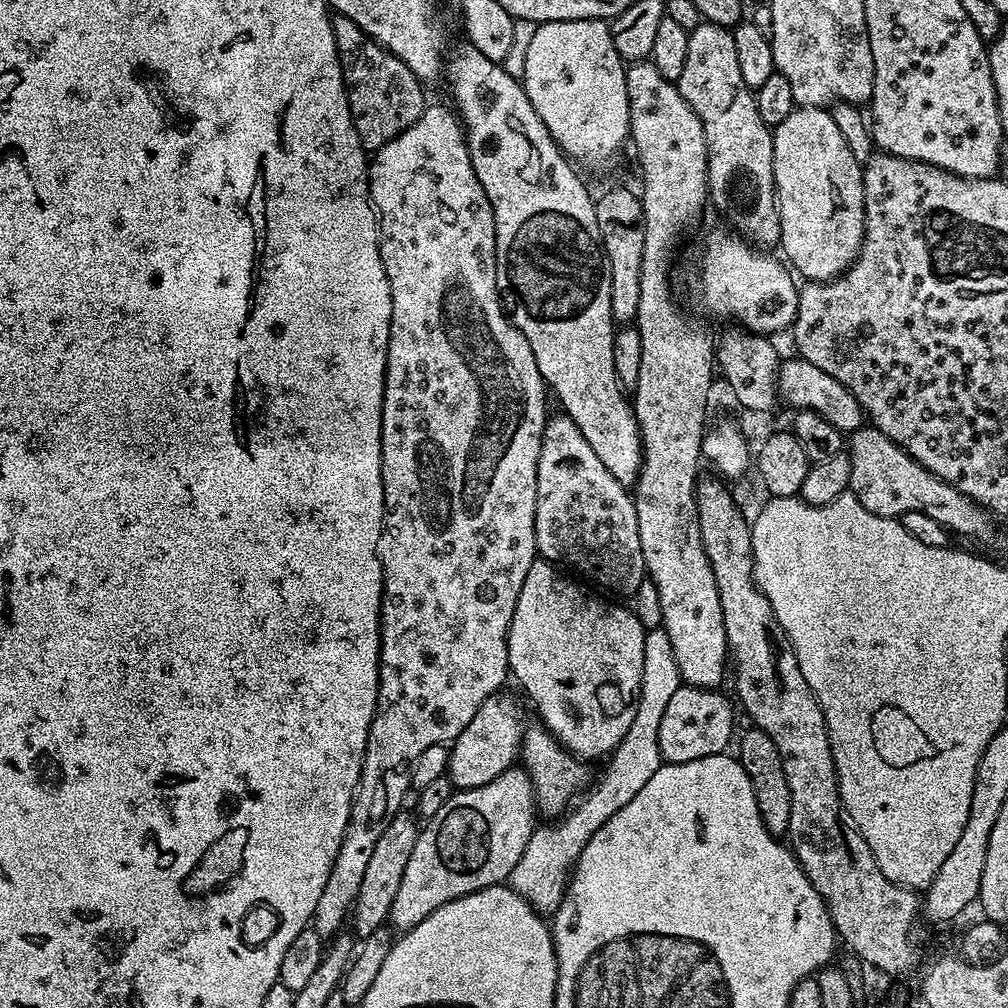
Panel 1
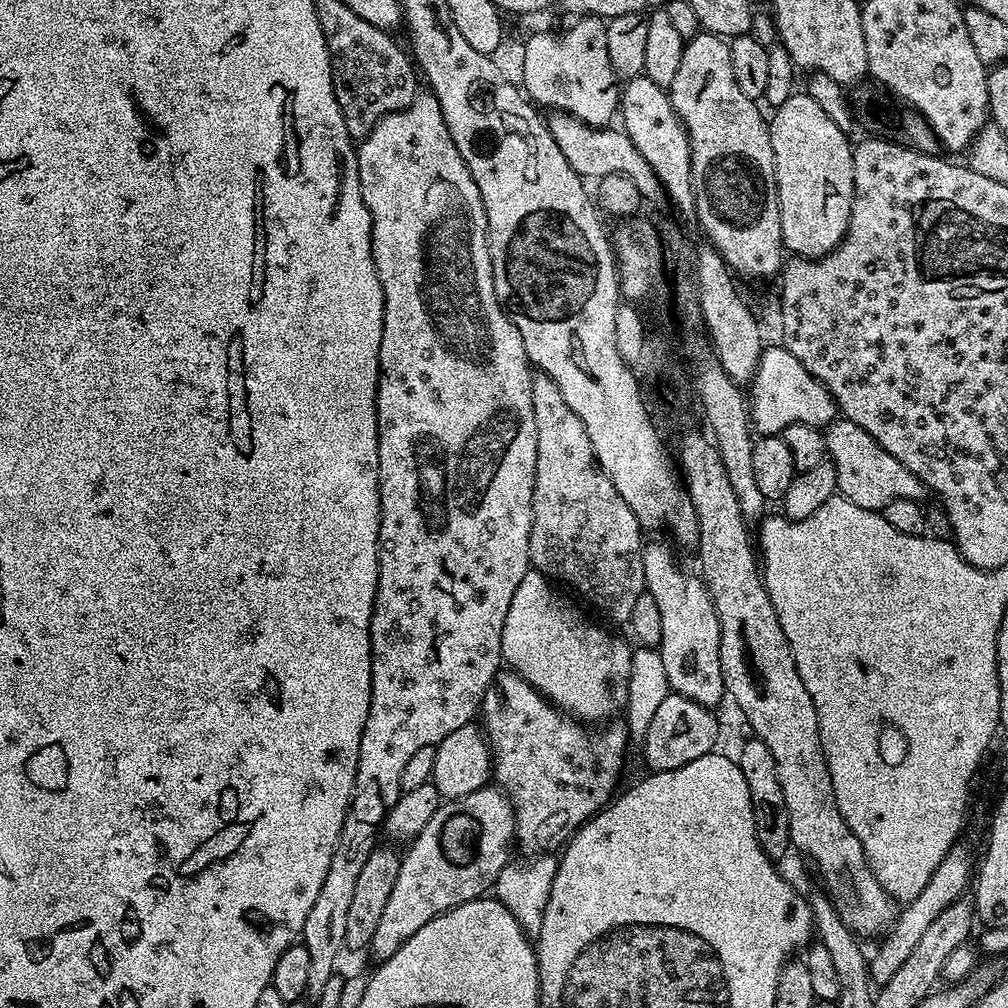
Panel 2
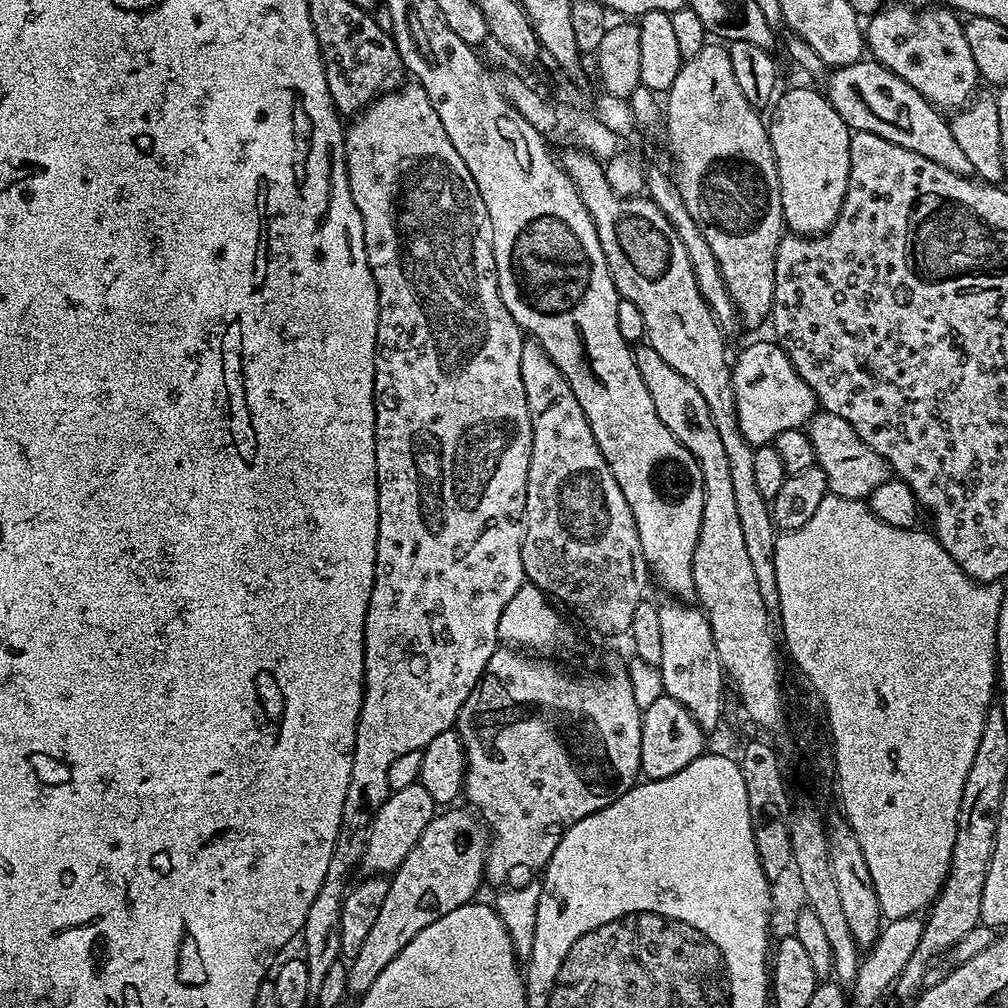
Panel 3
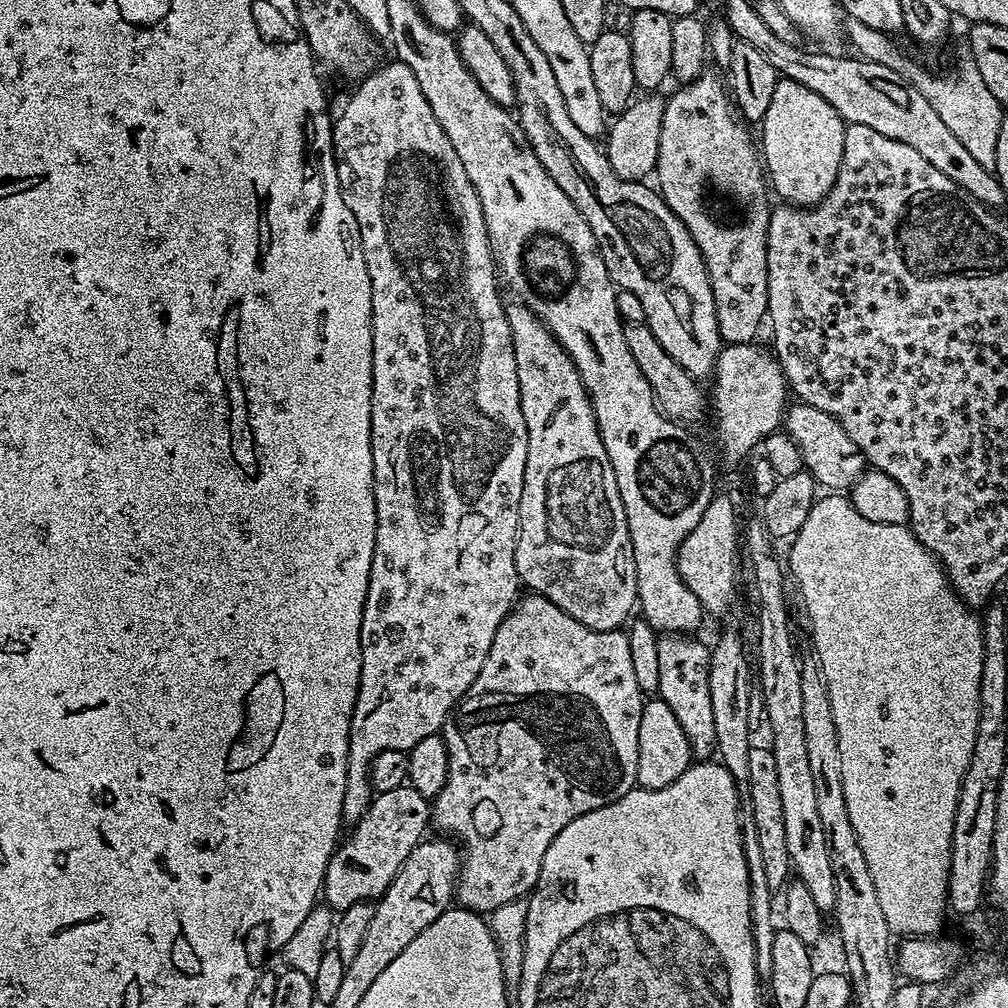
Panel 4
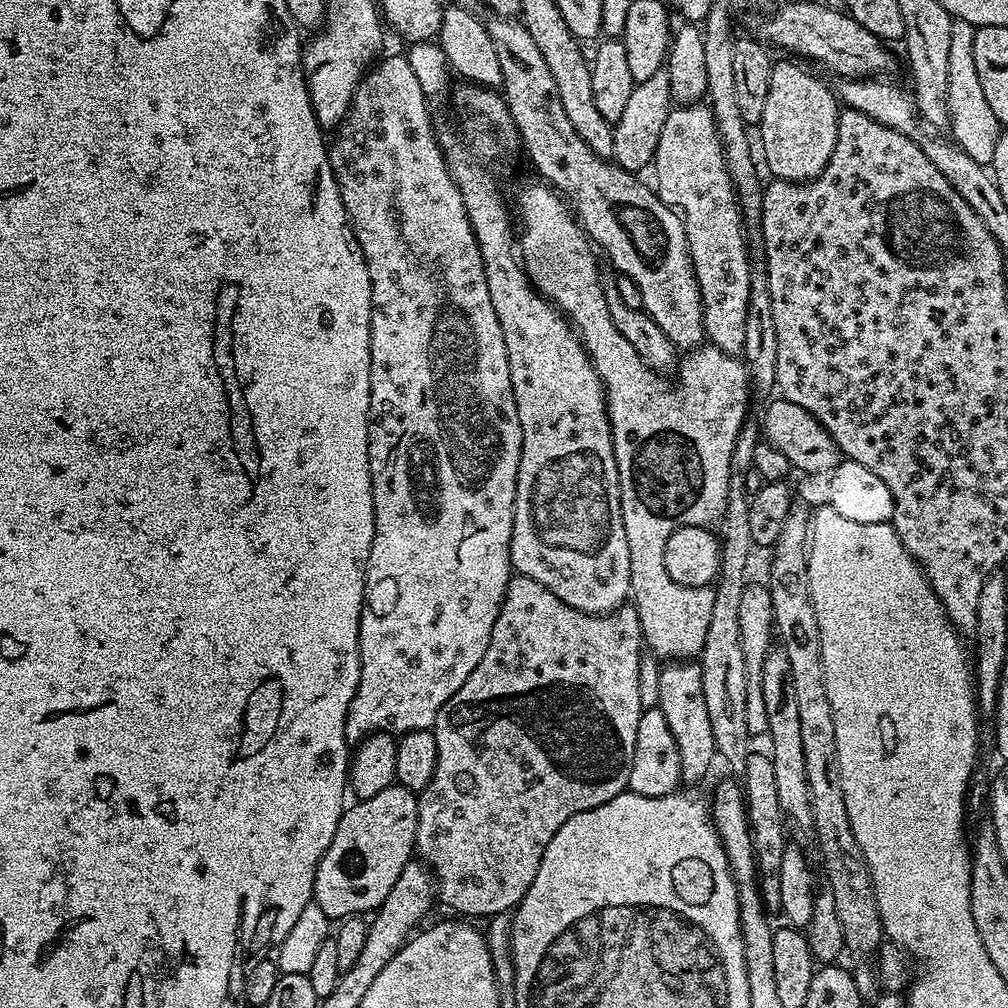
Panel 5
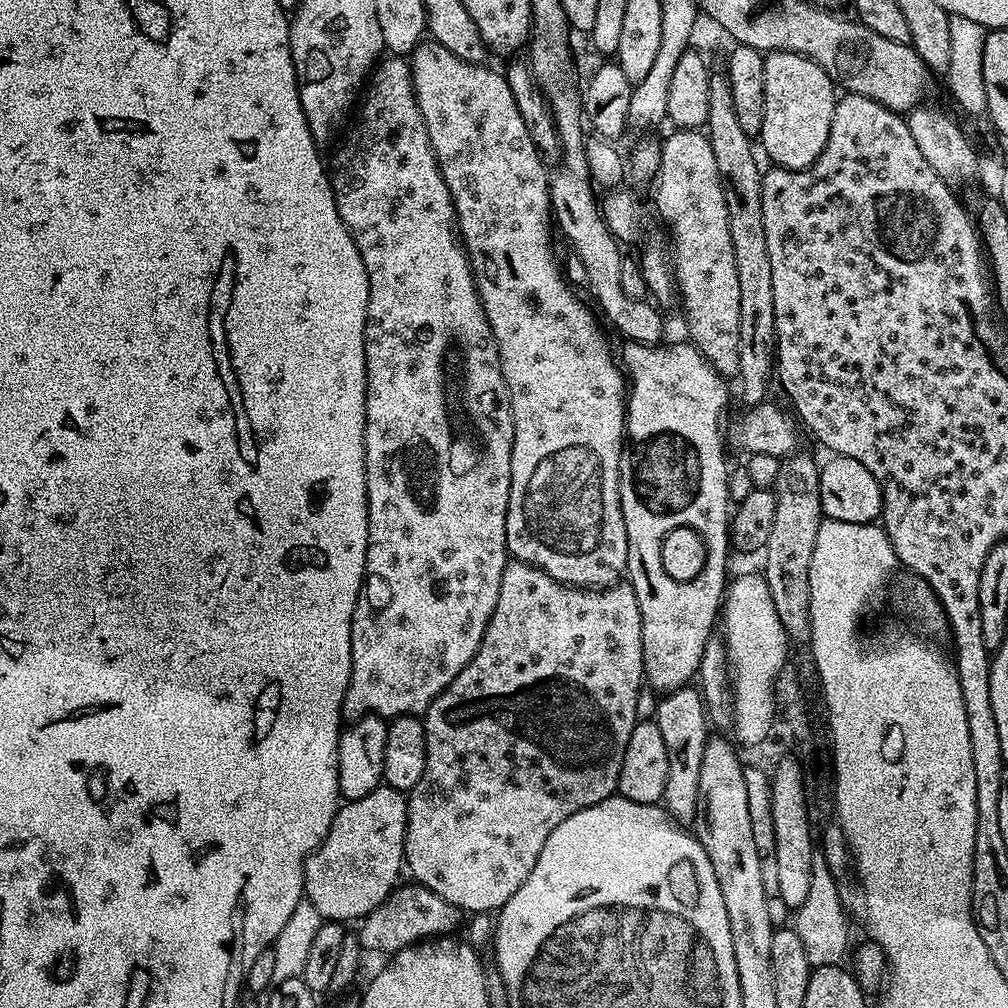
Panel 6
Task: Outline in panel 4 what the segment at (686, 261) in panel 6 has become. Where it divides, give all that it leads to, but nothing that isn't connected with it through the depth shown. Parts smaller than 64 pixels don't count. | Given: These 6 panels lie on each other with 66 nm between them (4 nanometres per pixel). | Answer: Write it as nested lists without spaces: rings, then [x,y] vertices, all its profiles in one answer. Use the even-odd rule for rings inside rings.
[[[705,70],[692,83],[677,89],[672,97],[664,100],[654,180],[657,180],[655,183],[666,206],[670,206],[672,213],[684,223],[704,259],[714,294],[721,341],[725,345],[750,344],[757,339],[760,323],[765,323],[768,314],[766,250],[774,204],[768,201],[770,184],[766,179],[766,169],[753,133],[752,136],[748,133],[749,125],[742,119],[721,77],[719,80],[711,70]]]

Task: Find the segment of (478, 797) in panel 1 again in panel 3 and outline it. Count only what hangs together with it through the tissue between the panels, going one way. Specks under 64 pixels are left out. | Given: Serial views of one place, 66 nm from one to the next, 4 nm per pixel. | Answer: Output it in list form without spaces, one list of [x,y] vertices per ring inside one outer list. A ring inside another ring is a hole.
[[[449,807],[435,816],[430,826],[422,830],[422,838],[418,838],[414,850],[406,854],[402,866],[391,873],[382,910],[362,950],[348,964],[346,986],[349,997],[364,996],[366,990],[374,986],[378,974],[382,974],[382,970],[386,970],[386,966],[390,966],[390,962],[394,962],[394,958],[406,950],[415,936],[422,934],[430,922],[450,914],[450,910],[473,903],[475,896],[472,895],[479,890],[480,883],[485,883],[490,832],[479,815],[473,814],[467,807],[460,807]]]

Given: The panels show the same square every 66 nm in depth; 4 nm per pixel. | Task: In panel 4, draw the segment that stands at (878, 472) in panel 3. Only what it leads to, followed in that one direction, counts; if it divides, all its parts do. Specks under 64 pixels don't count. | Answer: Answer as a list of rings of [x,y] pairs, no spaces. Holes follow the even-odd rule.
[[[799,402],[789,403],[782,421],[783,431],[802,450],[802,462],[821,489],[840,494],[851,489],[856,480],[866,470],[863,454],[850,442],[850,434],[826,410]]]

